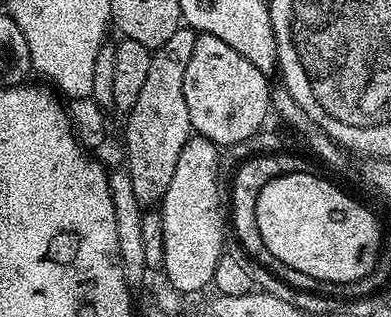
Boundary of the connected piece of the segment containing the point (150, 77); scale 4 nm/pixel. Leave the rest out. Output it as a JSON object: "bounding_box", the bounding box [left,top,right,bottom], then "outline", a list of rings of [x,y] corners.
{"bounding_box":[123,25,196,209],"outline":[[[180,25],[177,33],[165,41],[165,45],[152,50],[145,85],[141,85],[137,105],[133,105],[126,116],[127,132],[123,135],[127,142],[125,170],[133,189],[133,197],[144,209],[162,204],[169,189],[169,181],[173,181],[173,173],[177,169],[177,157],[193,135],[189,105],[185,105],[185,69],[189,65],[189,57],[193,57],[196,38],[196,32],[190,27]]]}

